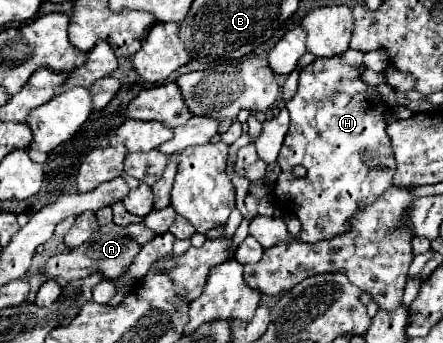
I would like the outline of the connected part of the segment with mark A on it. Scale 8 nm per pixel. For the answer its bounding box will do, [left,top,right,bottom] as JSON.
[38,223,140,283]

